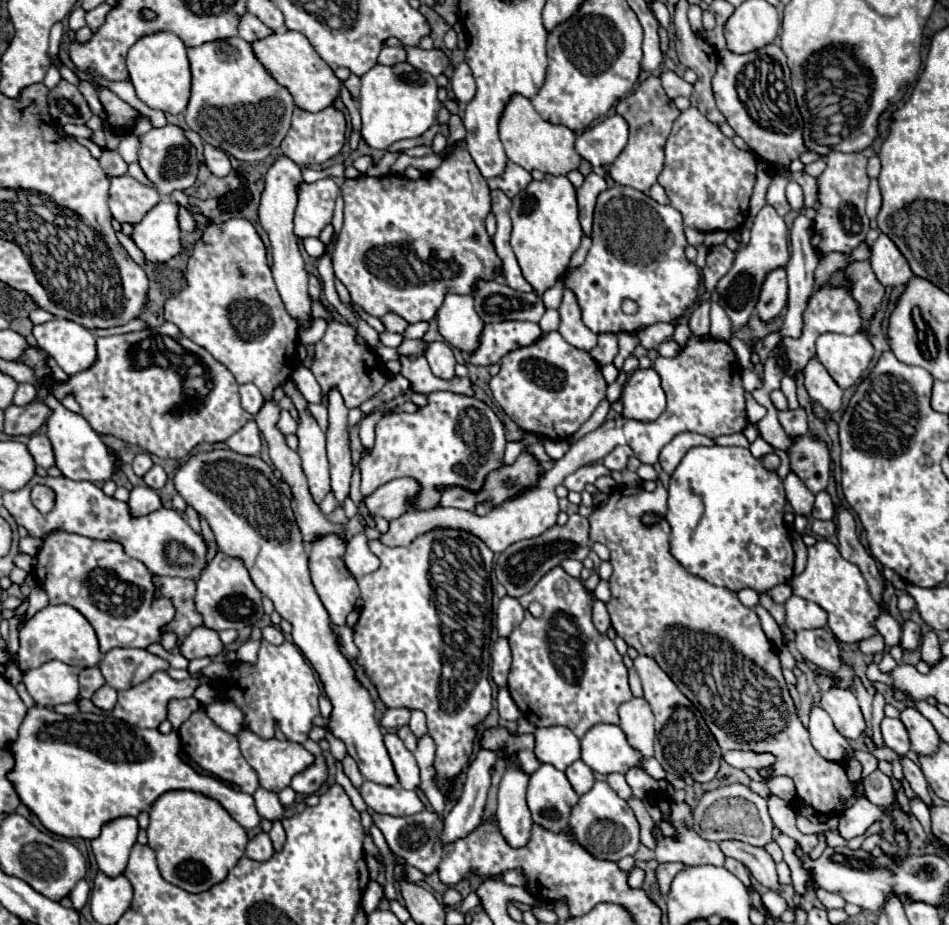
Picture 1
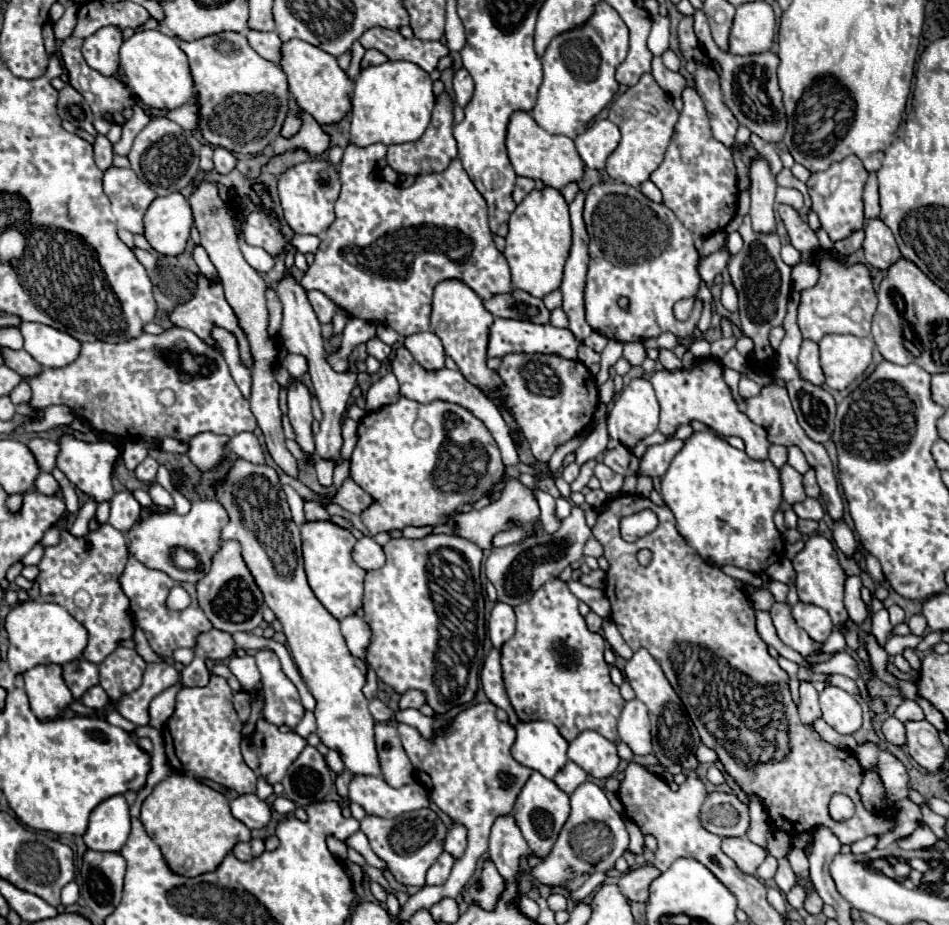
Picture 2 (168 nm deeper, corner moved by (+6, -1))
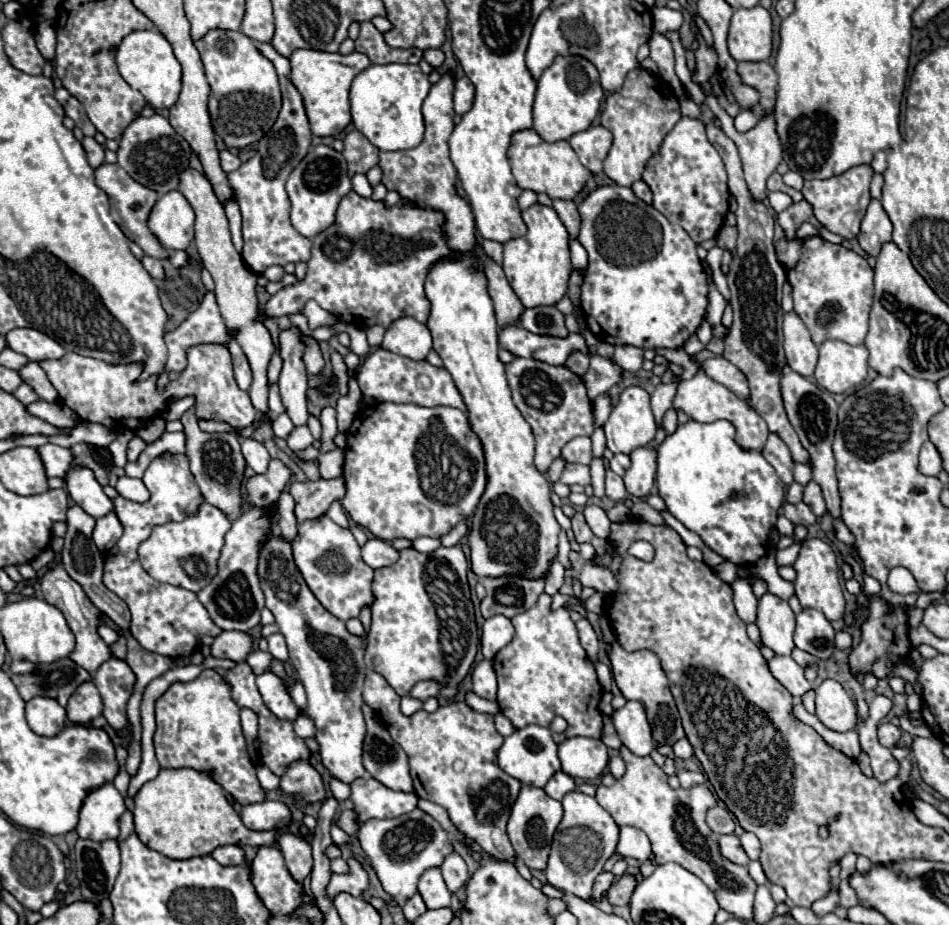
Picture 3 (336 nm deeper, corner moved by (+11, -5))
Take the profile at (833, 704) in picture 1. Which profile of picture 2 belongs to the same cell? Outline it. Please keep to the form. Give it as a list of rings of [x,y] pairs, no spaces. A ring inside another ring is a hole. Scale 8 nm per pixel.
[[[825,686],[819,694],[823,720],[841,734],[853,734],[861,728],[861,706],[855,696],[837,686]]]

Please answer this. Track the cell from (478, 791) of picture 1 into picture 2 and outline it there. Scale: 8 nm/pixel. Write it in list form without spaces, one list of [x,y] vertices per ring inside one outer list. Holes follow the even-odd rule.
[[[455,824],[449,828],[445,838],[445,852],[449,852],[453,858],[461,858],[467,848],[467,830],[461,824]]]

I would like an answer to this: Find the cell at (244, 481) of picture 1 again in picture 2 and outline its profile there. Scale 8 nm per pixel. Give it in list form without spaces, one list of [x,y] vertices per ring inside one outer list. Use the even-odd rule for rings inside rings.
[[[237,460],[225,484],[217,486],[217,500],[231,518],[221,532],[221,540],[237,540],[241,544],[247,568],[261,588],[267,606],[283,624],[291,658],[317,702],[313,714],[317,718],[317,734],[321,742],[339,752],[345,768],[351,774],[381,774],[373,738],[375,720],[367,708],[369,700],[361,692],[365,676],[355,666],[355,658],[351,656],[339,630],[339,620],[333,618],[317,600],[307,582],[299,526],[291,522],[291,512],[279,484],[279,474],[267,464],[259,466],[247,460]]]

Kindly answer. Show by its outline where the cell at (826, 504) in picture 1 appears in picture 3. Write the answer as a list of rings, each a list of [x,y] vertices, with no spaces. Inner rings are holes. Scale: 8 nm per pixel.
[[[798,502],[798,504],[784,504],[784,516],[794,522],[794,524],[802,524],[802,526],[810,526],[816,522],[816,516],[814,512],[804,504],[804,502]]]

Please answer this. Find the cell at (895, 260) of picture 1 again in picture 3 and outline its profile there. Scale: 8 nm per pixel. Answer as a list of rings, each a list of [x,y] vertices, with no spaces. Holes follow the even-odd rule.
[[[872,200],[866,214],[864,214],[860,234],[858,234],[860,248],[866,254],[876,258],[880,254],[882,246],[886,242],[890,242],[890,236],[892,236],[892,224],[890,224],[888,216],[884,216],[884,210],[880,208],[880,202]]]

